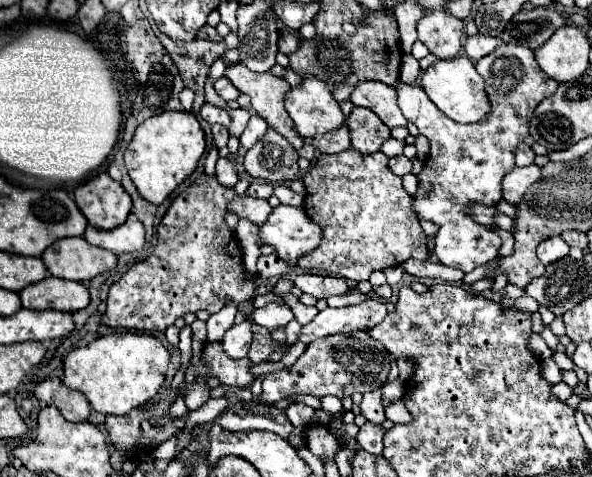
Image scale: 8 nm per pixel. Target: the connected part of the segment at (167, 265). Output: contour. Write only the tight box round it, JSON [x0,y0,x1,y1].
[102,175,272,333]

